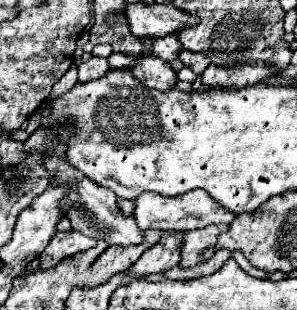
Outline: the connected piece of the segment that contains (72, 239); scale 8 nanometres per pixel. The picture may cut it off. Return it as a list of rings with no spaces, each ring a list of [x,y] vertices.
[[[76,230],[70,232],[56,232],[52,242],[44,248],[44,252],[38,256],[40,260],[40,270],[54,268],[58,262],[72,258],[84,250],[84,236]]]

